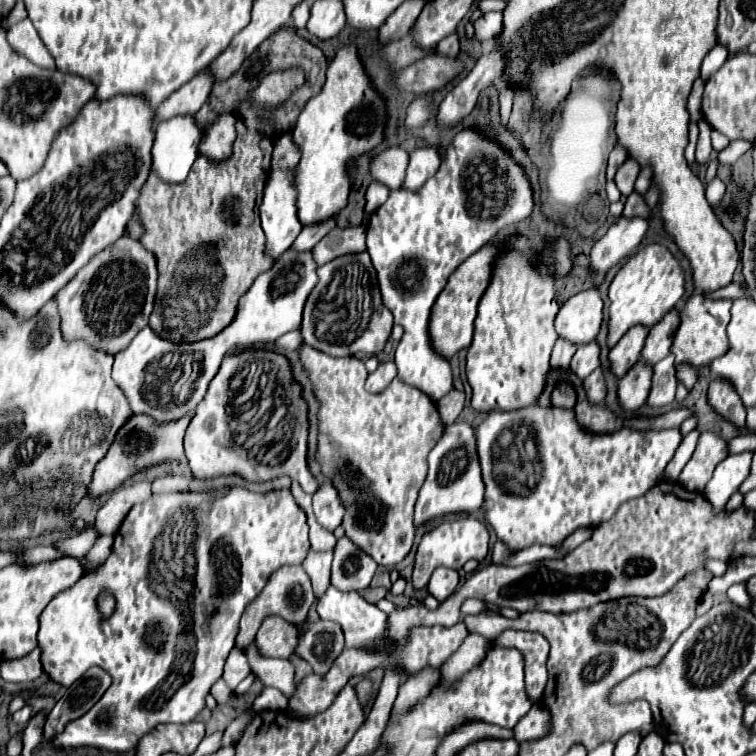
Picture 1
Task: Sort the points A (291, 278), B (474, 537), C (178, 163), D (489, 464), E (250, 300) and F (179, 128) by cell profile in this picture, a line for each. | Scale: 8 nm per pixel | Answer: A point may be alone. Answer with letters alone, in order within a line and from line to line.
A E
B
C F
D

